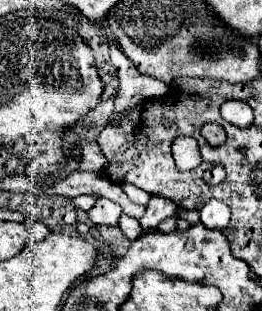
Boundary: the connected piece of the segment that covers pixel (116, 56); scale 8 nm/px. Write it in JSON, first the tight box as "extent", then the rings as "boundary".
{"extent":[109,43,167,115],"boundary":[[[109,43],[111,49],[111,63],[117,67],[117,75],[119,75],[119,97],[115,99],[115,115],[119,115],[125,107],[133,107],[135,103],[139,103],[139,99],[145,97],[161,97],[167,95],[167,85],[163,85],[157,79],[145,77],[137,71],[137,67],[129,61],[127,55],[123,55],[121,47],[117,47],[117,43]]]}

